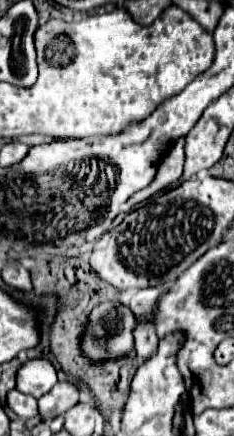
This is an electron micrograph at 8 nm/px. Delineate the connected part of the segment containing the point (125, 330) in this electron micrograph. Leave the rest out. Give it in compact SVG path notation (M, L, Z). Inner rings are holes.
M117 300L101 302L87 316L87 324L81 334L81 352L95 364L103 364L105 360L115 360L115 358L127 356L133 350L135 326L137 326L137 318L129 306L125 306L123 302L117 302Z

